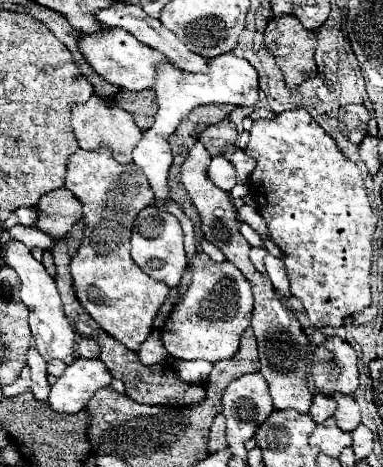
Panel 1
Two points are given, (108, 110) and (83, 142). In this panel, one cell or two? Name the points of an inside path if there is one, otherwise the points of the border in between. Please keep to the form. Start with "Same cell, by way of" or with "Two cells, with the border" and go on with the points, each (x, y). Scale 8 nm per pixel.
Same cell, by way of (94, 124)

